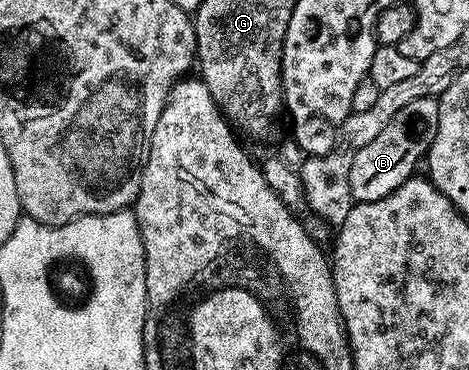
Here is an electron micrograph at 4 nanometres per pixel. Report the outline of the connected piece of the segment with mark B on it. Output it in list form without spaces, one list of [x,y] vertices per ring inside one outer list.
[[[422,98],[413,100],[413,104],[405,104],[389,124],[385,124],[385,132],[377,136],[377,140],[369,140],[357,156],[353,156],[353,168],[349,168],[349,192],[355,202],[372,202],[389,196],[406,180],[416,173],[415,165],[424,161],[430,150],[439,119],[438,98]]]

